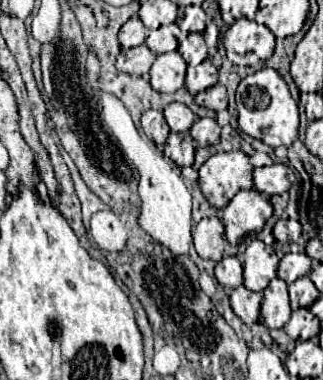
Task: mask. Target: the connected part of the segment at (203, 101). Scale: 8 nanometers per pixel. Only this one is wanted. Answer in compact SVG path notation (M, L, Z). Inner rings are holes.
M218 83L214 89L206 89L206 91L198 93L198 95L194 97L194 101L196 101L200 107L212 109L212 111L222 111L222 109L228 107L226 88Z

